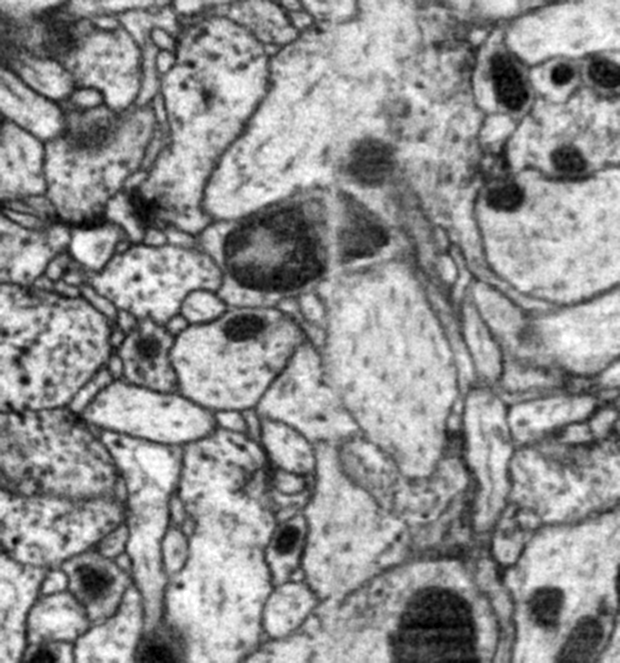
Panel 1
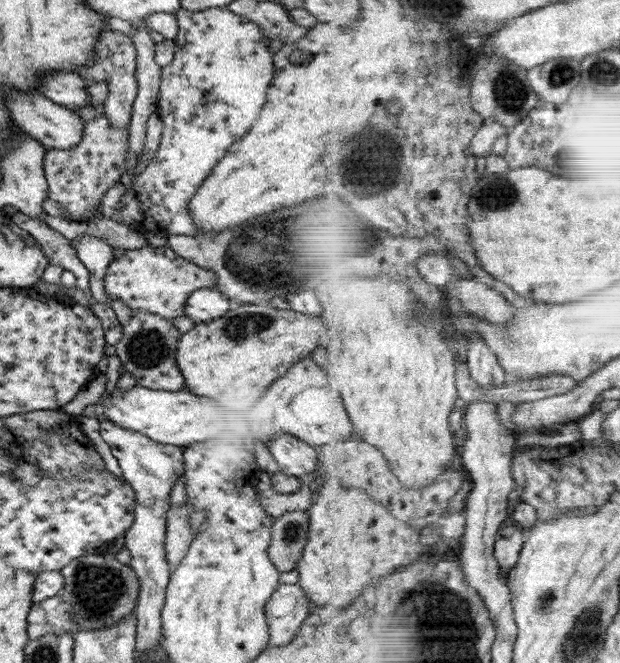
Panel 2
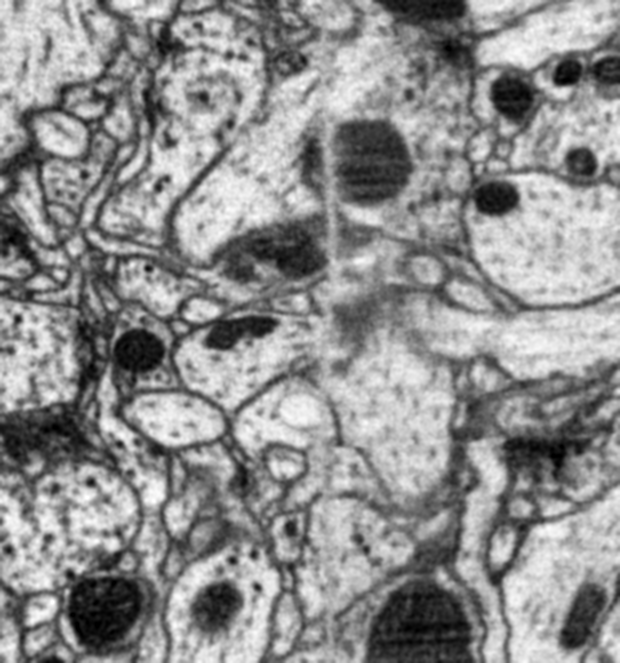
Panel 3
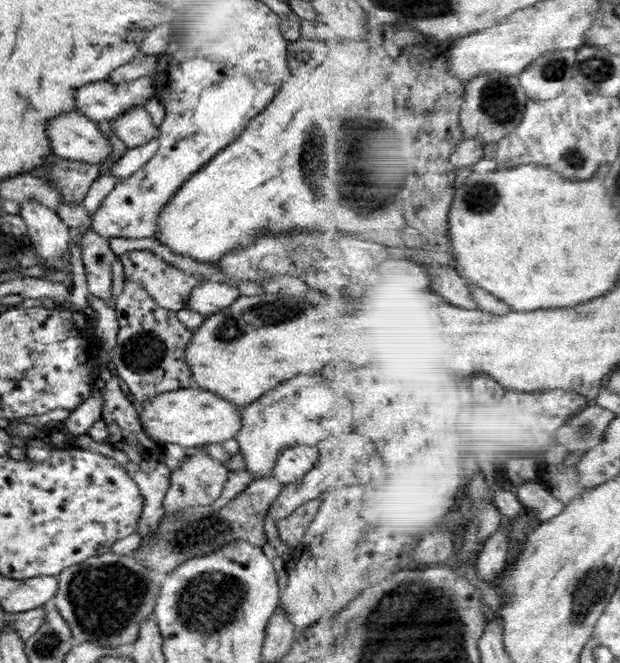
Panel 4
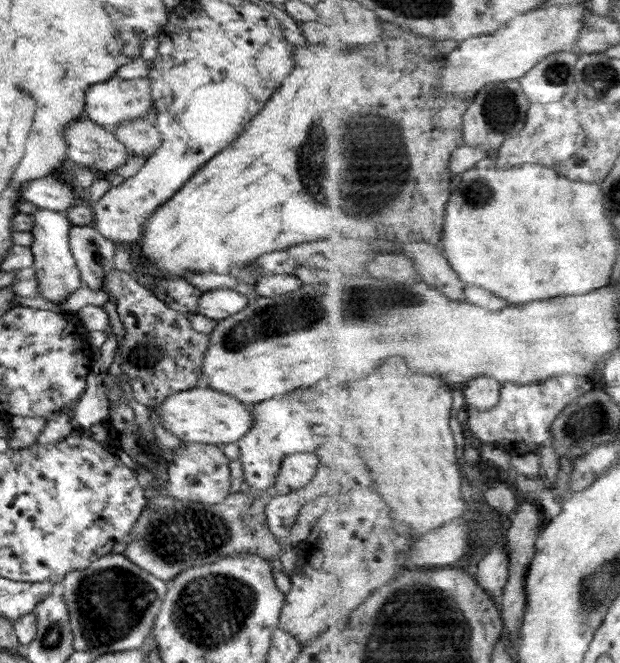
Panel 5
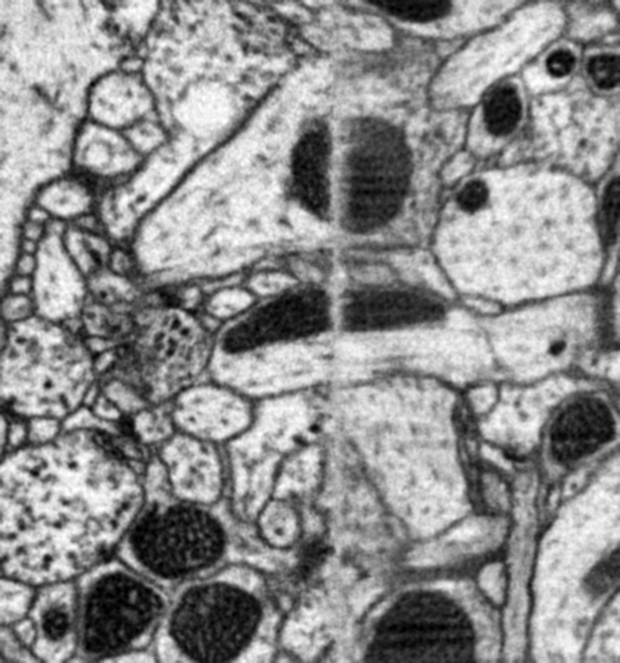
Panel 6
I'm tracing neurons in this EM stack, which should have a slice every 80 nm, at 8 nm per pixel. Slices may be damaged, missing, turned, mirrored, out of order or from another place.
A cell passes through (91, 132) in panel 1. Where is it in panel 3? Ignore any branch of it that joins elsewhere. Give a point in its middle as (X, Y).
(67, 182)

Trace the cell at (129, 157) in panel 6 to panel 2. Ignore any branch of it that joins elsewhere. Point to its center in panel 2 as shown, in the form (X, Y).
(56, 127)

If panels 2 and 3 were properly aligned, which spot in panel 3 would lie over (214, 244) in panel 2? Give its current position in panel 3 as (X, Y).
(206, 253)

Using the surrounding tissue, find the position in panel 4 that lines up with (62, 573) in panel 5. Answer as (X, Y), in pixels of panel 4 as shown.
(60, 572)

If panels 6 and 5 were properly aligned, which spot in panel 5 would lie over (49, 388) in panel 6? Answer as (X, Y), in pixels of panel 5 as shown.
(37, 383)

